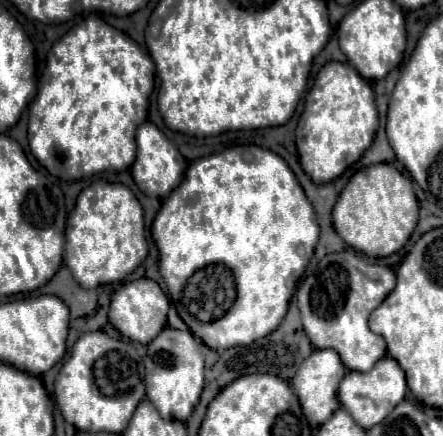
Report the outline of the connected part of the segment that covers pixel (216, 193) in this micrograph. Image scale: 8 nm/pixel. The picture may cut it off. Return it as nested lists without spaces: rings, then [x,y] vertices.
[[[235,146],[235,148],[227,148],[227,150],[219,152],[219,154],[211,154],[211,156],[199,158],[187,168],[181,186],[175,188],[171,192],[171,196],[167,196],[163,200],[163,206],[161,206],[161,210],[157,212],[157,216],[153,220],[151,234],[153,234],[153,238],[157,242],[157,248],[159,248],[159,272],[161,272],[163,280],[165,280],[165,284],[167,284],[169,296],[171,296],[179,316],[191,328],[191,332],[199,340],[205,342],[207,348],[219,350],[219,348],[247,346],[247,344],[271,334],[281,324],[281,320],[287,314],[289,300],[291,300],[291,296],[295,292],[295,284],[301,278],[301,274],[305,272],[305,268],[309,264],[309,258],[313,256],[315,244],[319,240],[319,224],[317,224],[313,206],[307,200],[301,184],[297,182],[295,174],[291,172],[291,168],[287,166],[287,162],[281,156],[277,156],[271,150],[259,148],[259,146],[247,146],[247,160],[245,160],[245,148],[243,146]]]

